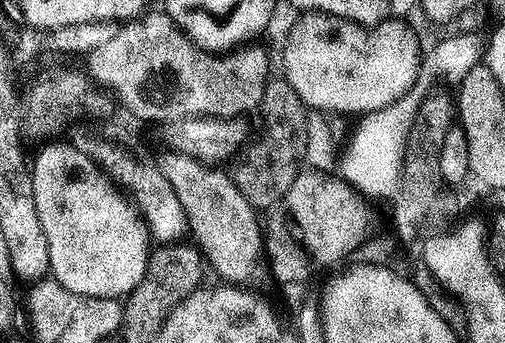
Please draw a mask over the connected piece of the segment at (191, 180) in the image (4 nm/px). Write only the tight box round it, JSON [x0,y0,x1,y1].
[166,155,267,286]

